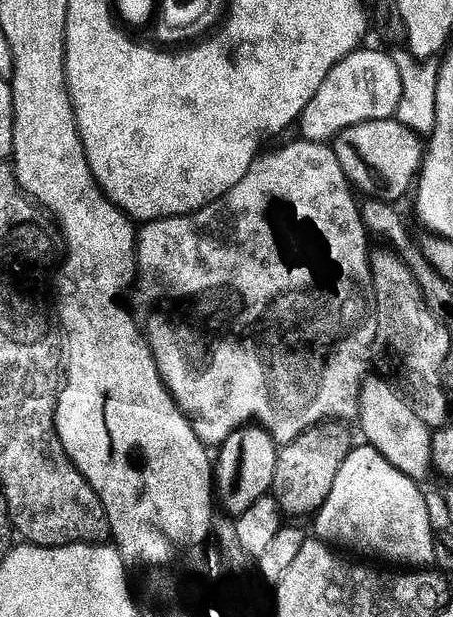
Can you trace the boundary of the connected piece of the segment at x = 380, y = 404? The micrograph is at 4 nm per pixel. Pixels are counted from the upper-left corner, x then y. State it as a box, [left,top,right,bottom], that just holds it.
[357,380,434,483]

